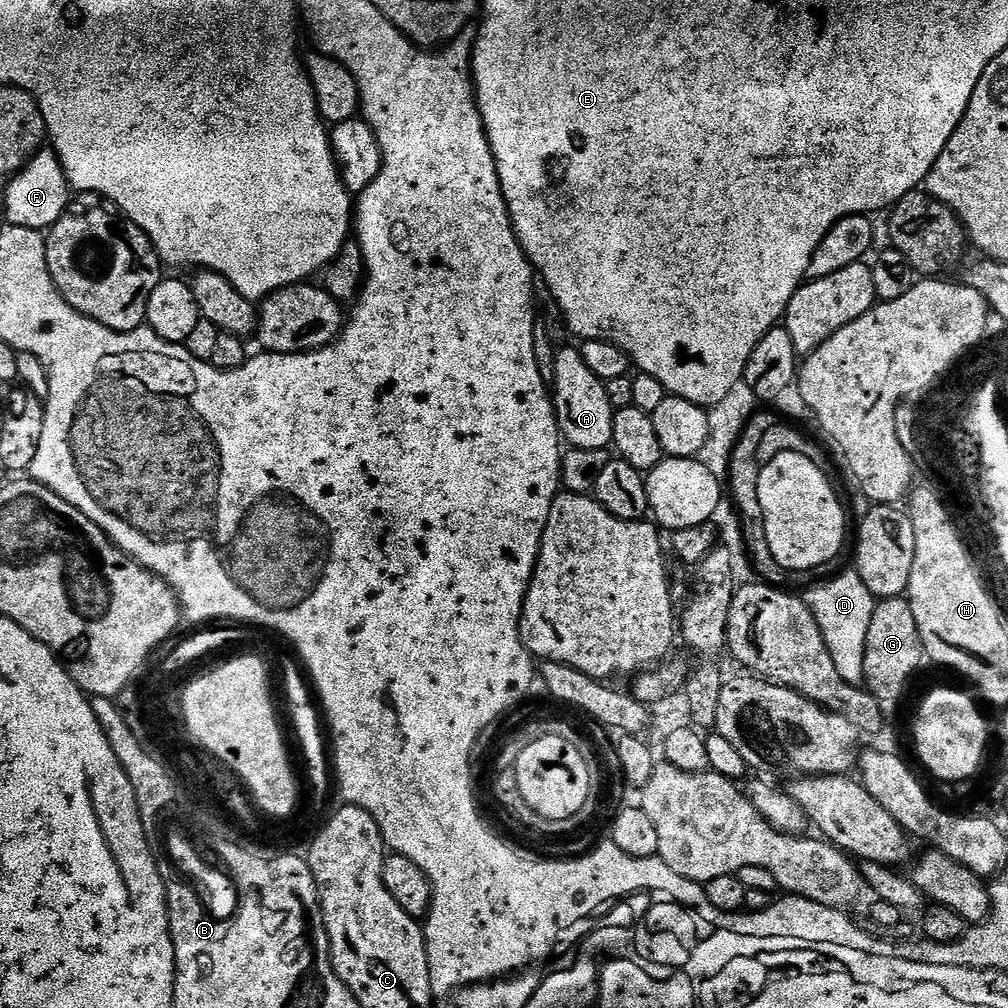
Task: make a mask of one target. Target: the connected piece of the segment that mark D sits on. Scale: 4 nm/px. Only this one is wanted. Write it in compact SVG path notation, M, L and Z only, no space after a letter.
M848 570L834 577L829 584L810 589L806 603L822 630L822 638L826 638L826 646L830 650L830 658L834 658L834 666L838 666L838 674L842 674L846 682L863 685L866 634L870 634L870 618L874 618L877 597L866 590L866 582L862 582L856 571Z

